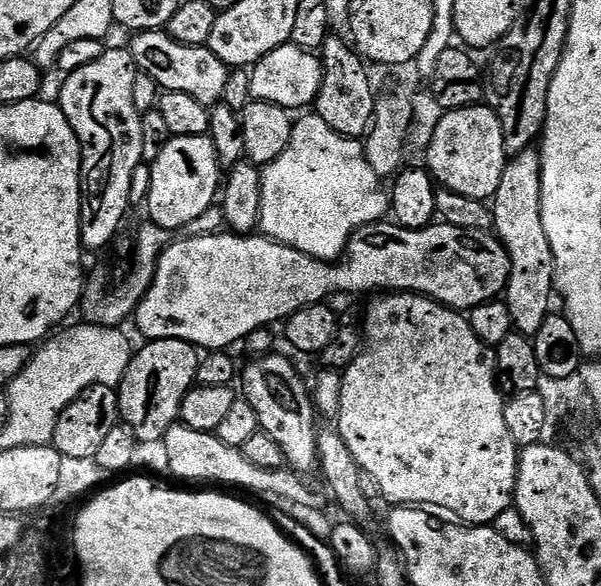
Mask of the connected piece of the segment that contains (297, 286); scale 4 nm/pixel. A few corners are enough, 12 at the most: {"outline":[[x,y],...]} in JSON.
{"outline":[[354,229],[337,262],[261,234],[166,245],[133,323],[226,350],[337,292],[469,310],[497,235]]}

